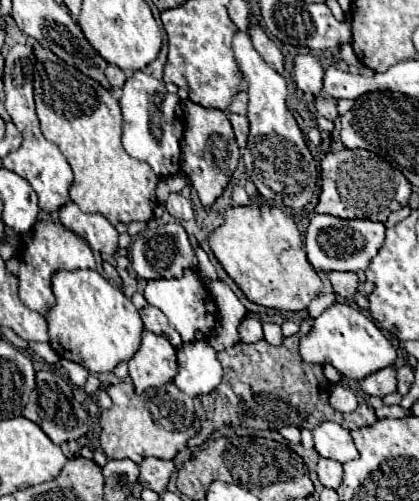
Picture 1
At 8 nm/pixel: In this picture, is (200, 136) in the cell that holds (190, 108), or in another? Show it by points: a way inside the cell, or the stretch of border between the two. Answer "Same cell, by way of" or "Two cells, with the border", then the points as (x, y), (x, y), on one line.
Same cell, by way of (198, 123)

